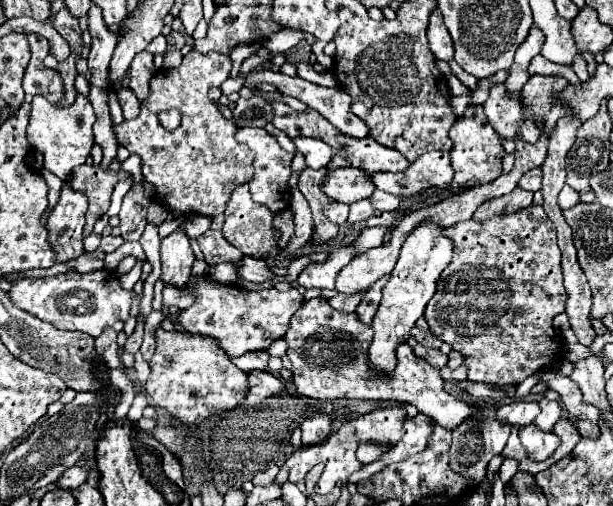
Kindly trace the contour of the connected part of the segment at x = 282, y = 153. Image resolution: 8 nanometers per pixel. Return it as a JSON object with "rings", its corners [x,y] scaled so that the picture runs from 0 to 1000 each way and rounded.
{"rings":[[[393,251],[387,259],[387,275],[390,283],[403,283],[413,298],[416,298],[416,350],[406,362],[406,374],[413,377],[413,393],[416,401],[429,401],[445,425],[471,413],[471,393],[475,393],[475,374],[468,366],[471,350],[475,350],[475,314],[481,310],[478,302],[468,302],[445,267],[439,267],[432,255],[419,255],[419,251]]]}

